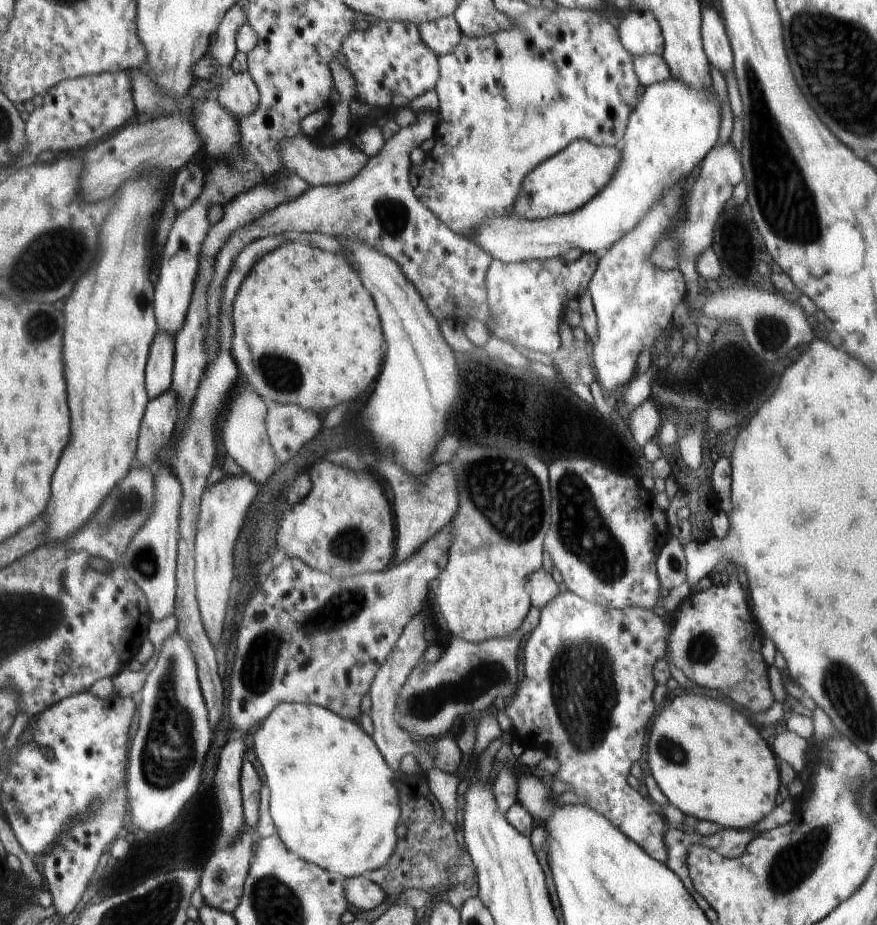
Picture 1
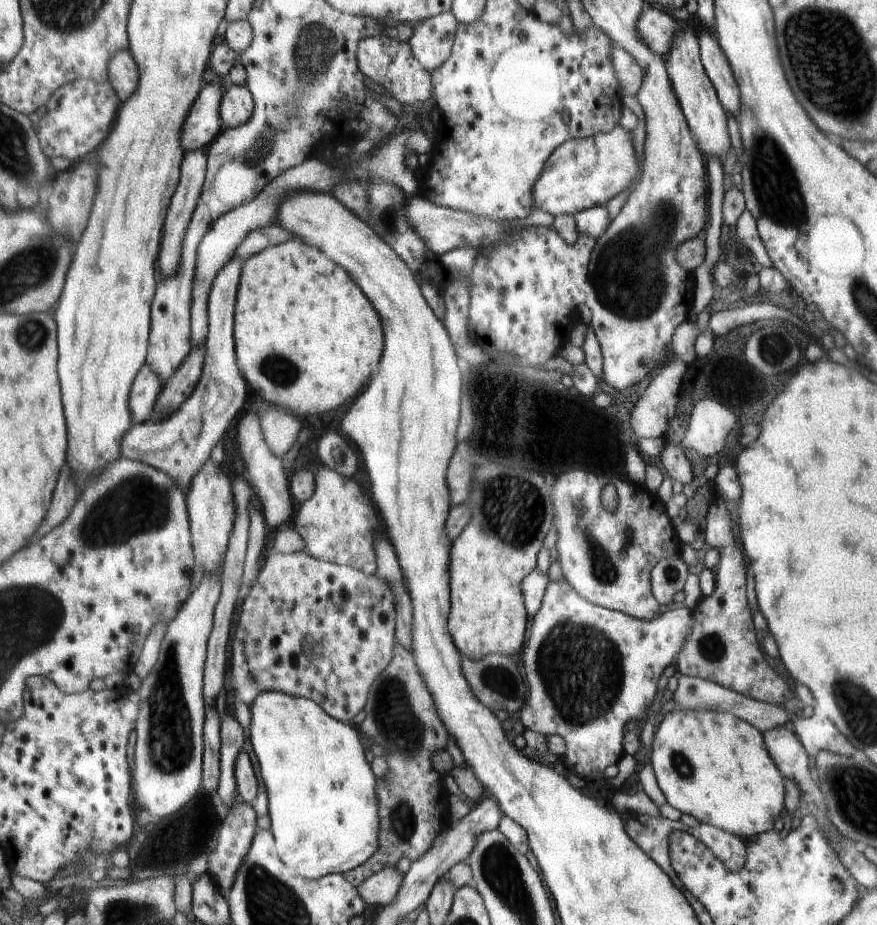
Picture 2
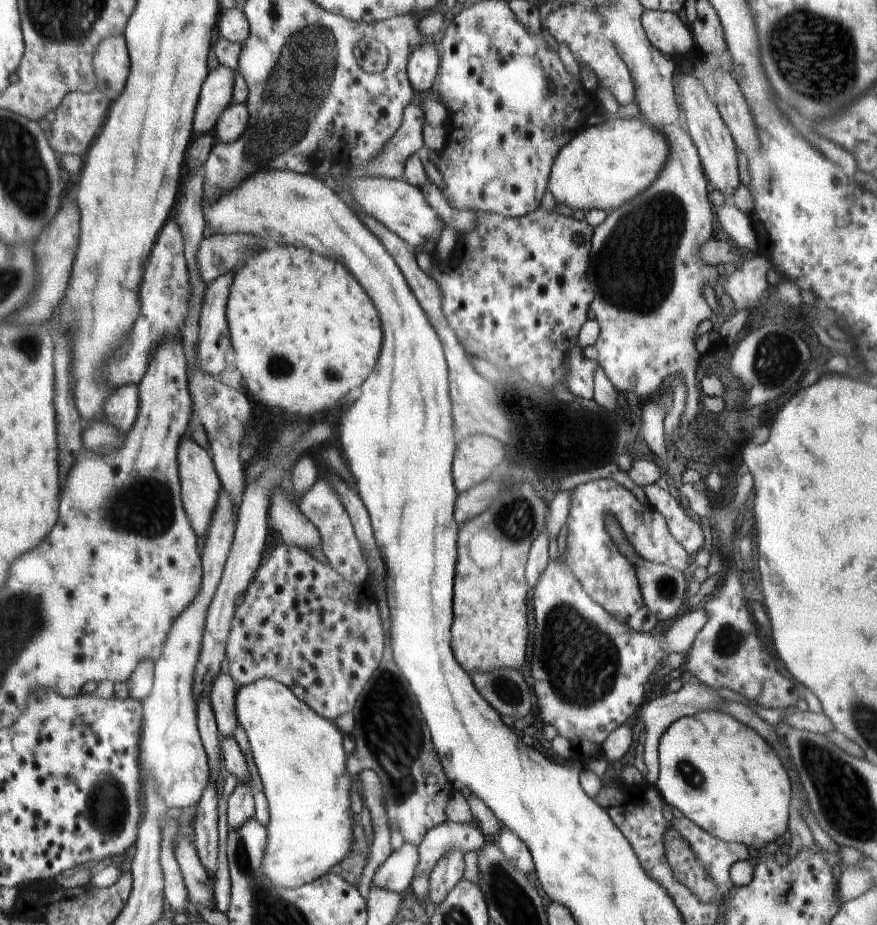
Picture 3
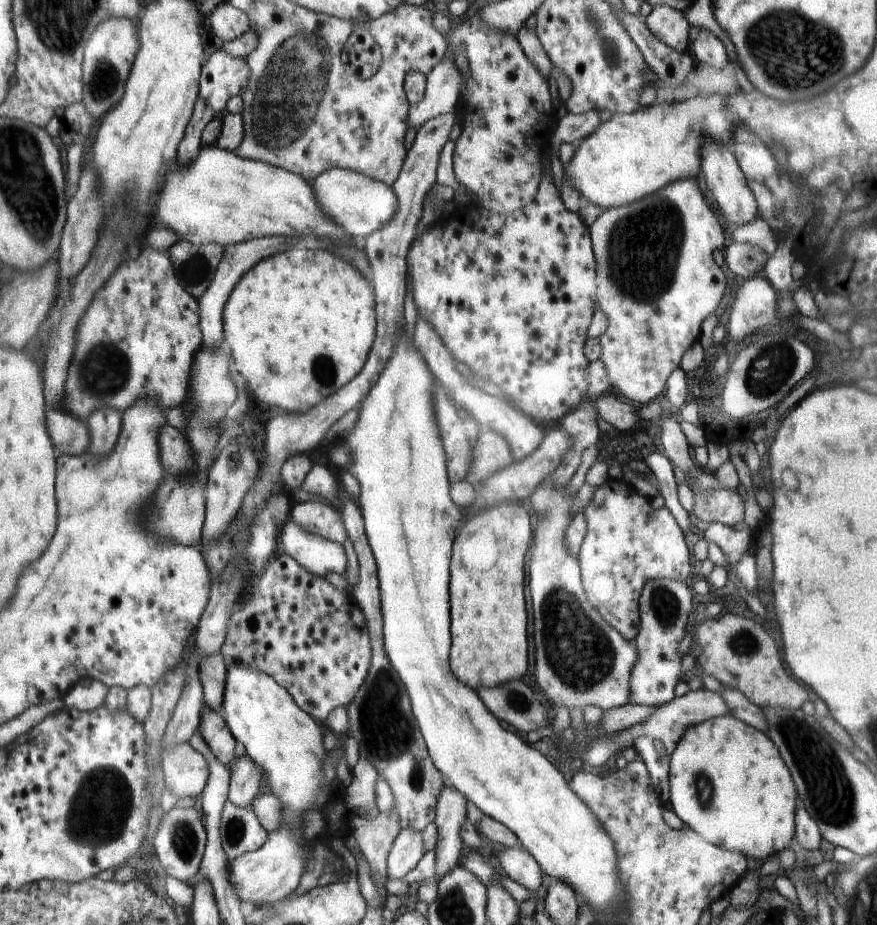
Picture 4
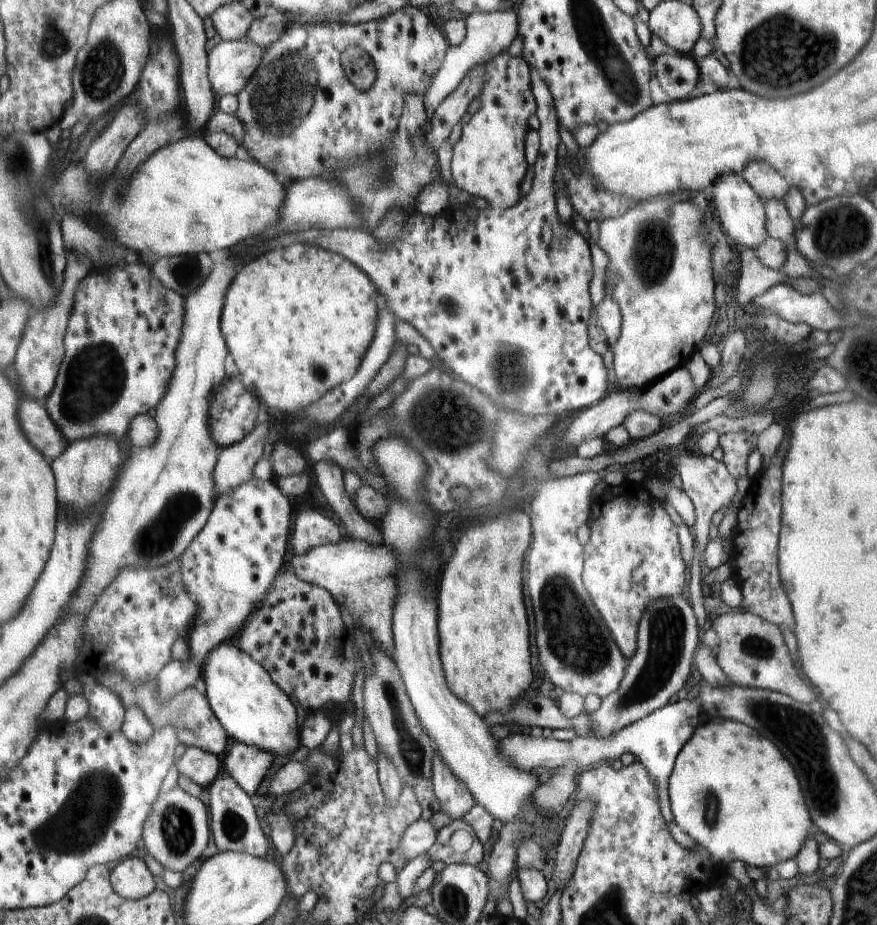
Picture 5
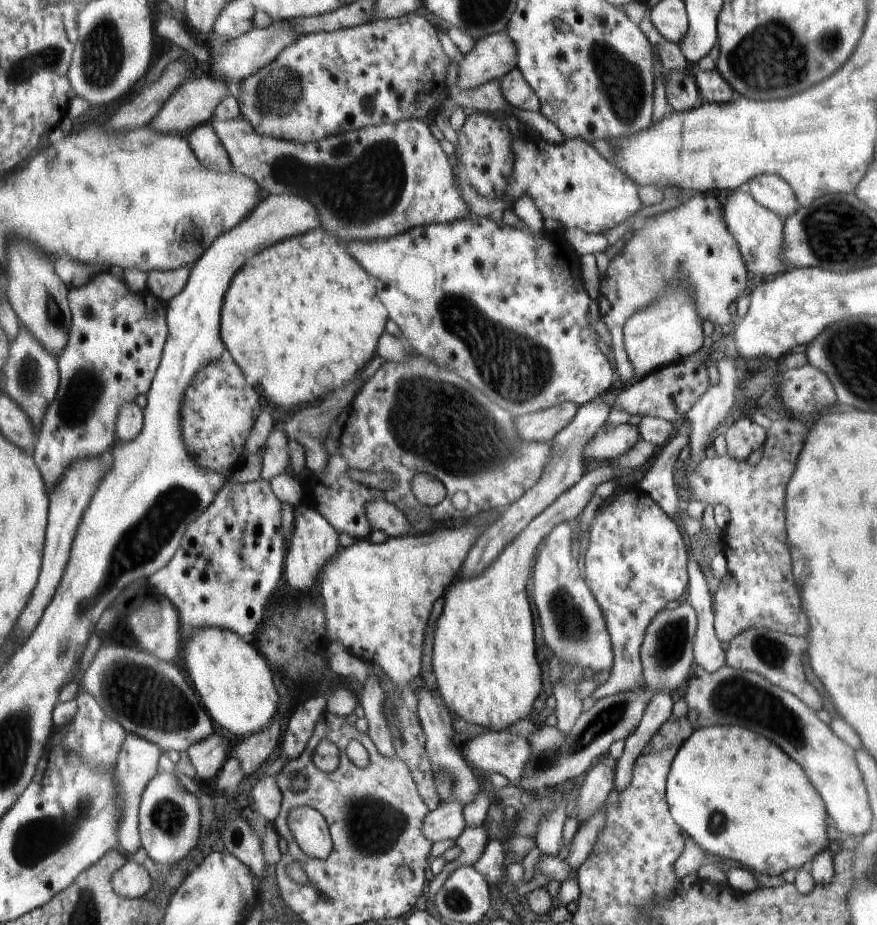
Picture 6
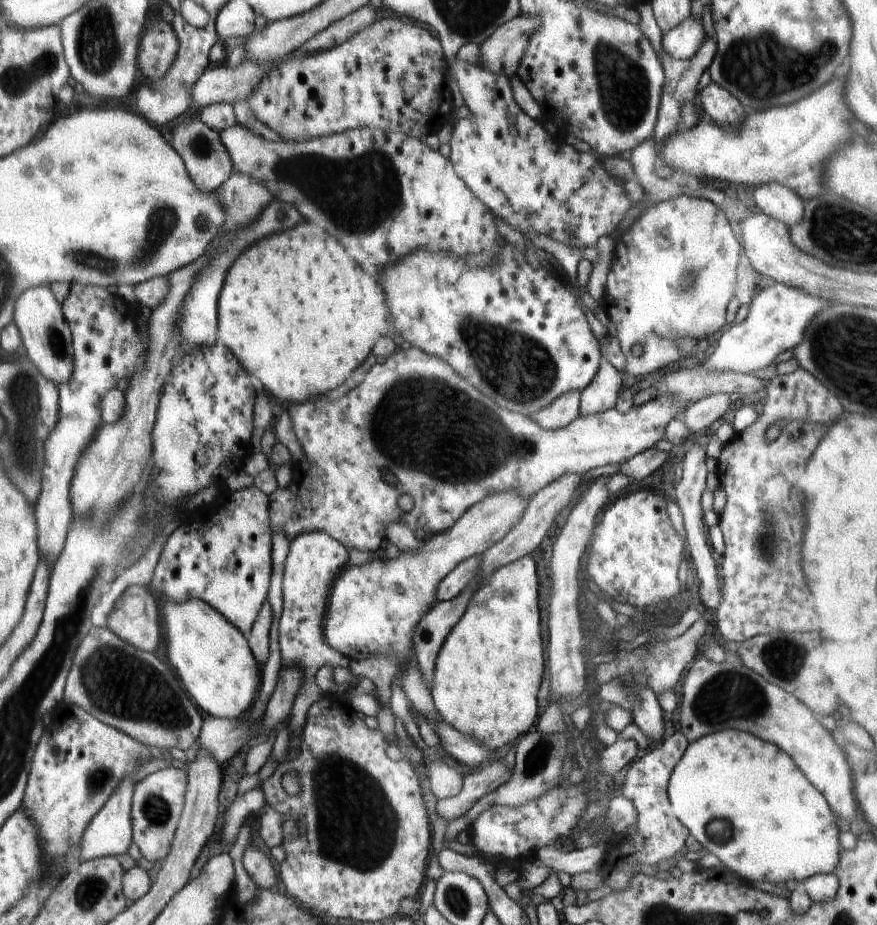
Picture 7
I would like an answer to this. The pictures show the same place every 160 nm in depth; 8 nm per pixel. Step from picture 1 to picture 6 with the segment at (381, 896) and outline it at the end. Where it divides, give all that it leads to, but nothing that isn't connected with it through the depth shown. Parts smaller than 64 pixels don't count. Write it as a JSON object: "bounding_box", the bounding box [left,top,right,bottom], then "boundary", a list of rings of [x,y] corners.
{"bounding_box":[424,798,467,842],"boundary":[[[454,798],[441,802],[426,818],[424,834],[432,842],[448,840],[448,838],[456,840],[467,827],[463,817],[464,807],[462,801]]]}

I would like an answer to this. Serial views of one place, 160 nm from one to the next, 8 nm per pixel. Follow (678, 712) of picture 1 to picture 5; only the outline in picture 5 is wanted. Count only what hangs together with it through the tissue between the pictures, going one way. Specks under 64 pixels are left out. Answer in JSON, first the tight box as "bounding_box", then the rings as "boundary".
{"bounding_box":[668,718,815,870],"boundary":[[[706,718],[694,729],[693,735],[686,741],[686,744],[676,757],[673,771],[669,778],[668,794],[671,806],[670,818],[675,821],[688,836],[691,836],[699,845],[704,847],[710,853],[710,856],[716,864],[722,864],[722,866],[725,867],[728,863],[734,862],[734,860],[742,860],[742,862],[746,862],[746,864],[750,864],[750,866],[757,866],[765,870],[788,859],[794,859],[802,848],[802,845],[806,842],[808,836],[815,830],[811,814],[808,812],[808,807],[804,802],[795,770],[783,757],[780,750],[776,748],[775,743],[773,743],[771,739],[760,735],[759,731],[754,730],[752,727],[725,718]]]}

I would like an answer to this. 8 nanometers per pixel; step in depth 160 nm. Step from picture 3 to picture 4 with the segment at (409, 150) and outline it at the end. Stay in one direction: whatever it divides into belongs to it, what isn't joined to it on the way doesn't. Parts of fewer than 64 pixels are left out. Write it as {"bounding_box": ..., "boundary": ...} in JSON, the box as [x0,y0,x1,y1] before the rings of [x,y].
{"bounding_box":[408,59,461,128],"boundary":[[[444,59],[425,77],[425,93],[422,100],[409,105],[408,128],[421,127],[439,114],[457,113],[461,97],[461,74],[457,66],[450,59]]]}

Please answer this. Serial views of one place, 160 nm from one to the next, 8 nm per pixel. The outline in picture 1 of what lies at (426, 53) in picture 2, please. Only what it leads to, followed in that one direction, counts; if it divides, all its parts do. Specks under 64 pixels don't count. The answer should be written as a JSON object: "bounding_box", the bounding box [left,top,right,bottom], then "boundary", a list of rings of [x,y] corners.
{"bounding_box":[419,16,463,56],"boundary":[[[453,16],[425,22],[419,25],[419,31],[427,47],[437,56],[454,51],[463,35]]]}

